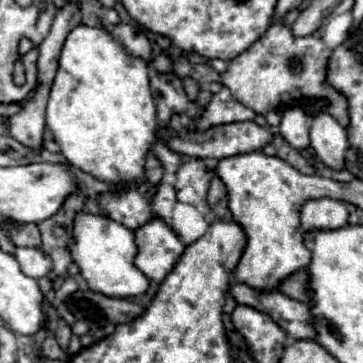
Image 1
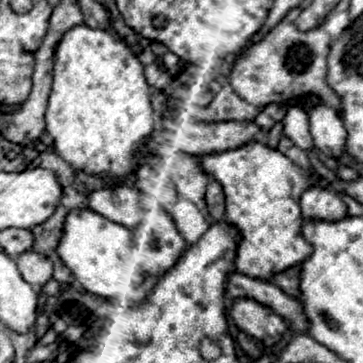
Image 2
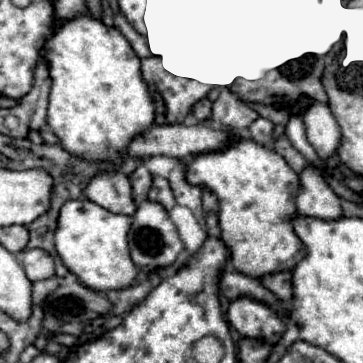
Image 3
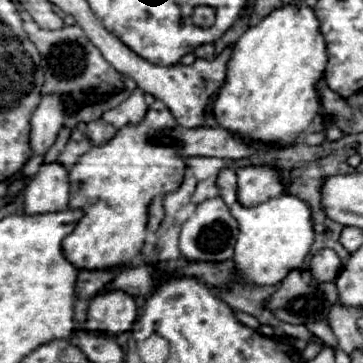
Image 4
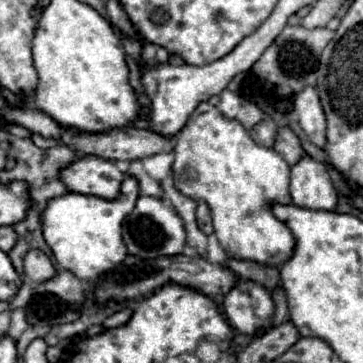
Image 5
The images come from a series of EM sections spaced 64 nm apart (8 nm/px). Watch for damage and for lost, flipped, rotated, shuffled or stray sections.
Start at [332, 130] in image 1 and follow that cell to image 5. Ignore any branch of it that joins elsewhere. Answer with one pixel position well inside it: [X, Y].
[307, 104]

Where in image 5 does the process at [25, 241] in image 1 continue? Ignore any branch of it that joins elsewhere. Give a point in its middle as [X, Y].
[4, 237]

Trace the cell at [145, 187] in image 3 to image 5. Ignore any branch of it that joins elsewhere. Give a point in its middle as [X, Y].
[86, 233]

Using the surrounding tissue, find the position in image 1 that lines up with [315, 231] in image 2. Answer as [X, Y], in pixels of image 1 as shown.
[313, 235]

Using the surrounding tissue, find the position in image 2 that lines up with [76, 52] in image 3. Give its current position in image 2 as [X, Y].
[74, 56]

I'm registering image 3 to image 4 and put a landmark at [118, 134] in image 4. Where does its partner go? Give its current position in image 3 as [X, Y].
[244, 134]

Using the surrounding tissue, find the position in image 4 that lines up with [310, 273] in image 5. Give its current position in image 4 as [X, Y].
[52, 273]

